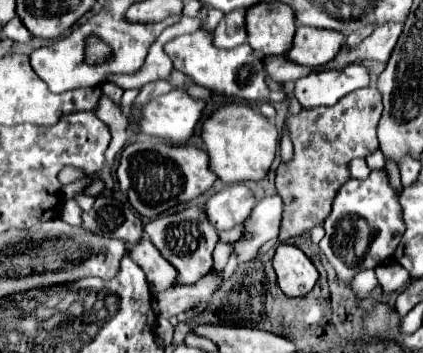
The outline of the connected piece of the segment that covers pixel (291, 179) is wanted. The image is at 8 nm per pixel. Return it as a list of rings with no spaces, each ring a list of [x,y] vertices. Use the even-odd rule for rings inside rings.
[[[357,89],[355,93],[349,93],[347,97],[341,97],[339,103],[331,107],[315,107],[315,109],[301,109],[295,115],[287,117],[287,133],[295,147],[295,157],[291,163],[279,165],[275,185],[277,193],[283,199],[283,219],[281,219],[281,231],[279,241],[287,241],[289,237],[295,237],[303,231],[313,229],[315,225],[321,225],[331,209],[331,201],[337,193],[337,189],[349,179],[347,163],[355,157],[367,157],[375,149],[379,149],[377,143],[377,123],[383,113],[381,93],[377,89]]]

